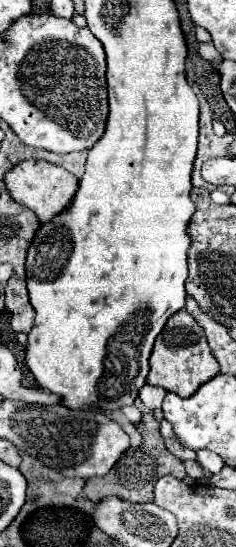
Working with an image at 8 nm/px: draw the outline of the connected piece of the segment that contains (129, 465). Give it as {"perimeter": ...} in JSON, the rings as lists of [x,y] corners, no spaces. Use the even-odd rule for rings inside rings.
{"perimeter":[[[151,412],[143,414],[141,422],[135,426],[143,438],[139,448],[129,448],[105,476],[89,478],[85,482],[83,490],[91,502],[99,502],[105,496],[117,496],[117,498],[127,500],[127,502],[153,502],[153,486],[161,476],[169,474],[169,476],[175,476],[177,480],[183,480],[187,476],[183,462],[179,458],[175,458],[165,448],[163,438],[159,434],[159,422],[155,420],[155,416]]]}

